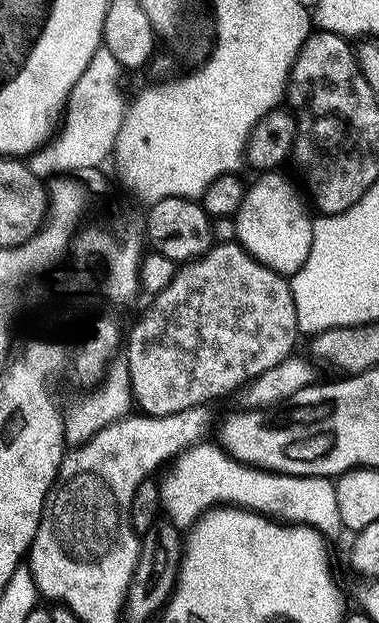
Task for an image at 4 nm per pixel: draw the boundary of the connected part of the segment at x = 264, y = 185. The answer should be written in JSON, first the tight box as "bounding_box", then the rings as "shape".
{"bounding_box":[235,173,314,278],"shape":[[[264,173],[257,184],[252,183],[245,202],[235,217],[238,243],[255,260],[272,271],[291,278],[302,270],[312,253],[314,219],[282,173]]]}

